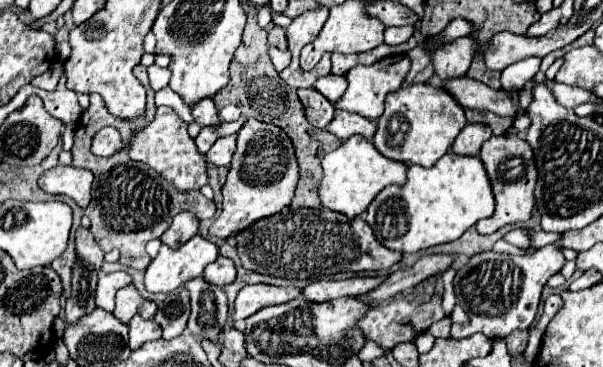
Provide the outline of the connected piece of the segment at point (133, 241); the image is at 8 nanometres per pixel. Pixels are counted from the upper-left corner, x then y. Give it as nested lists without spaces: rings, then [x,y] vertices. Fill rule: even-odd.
[[[137,64],[133,68],[133,74],[143,82],[143,86],[147,90],[145,115],[135,120],[123,121],[121,118],[113,118],[113,114],[109,114],[105,110],[101,96],[91,94],[91,106],[79,118],[77,132],[75,132],[75,144],[73,144],[71,152],[73,152],[75,168],[89,168],[95,174],[93,198],[91,198],[91,204],[85,208],[85,216],[89,216],[89,220],[91,220],[91,232],[93,232],[97,244],[101,246],[103,252],[119,248],[121,250],[119,262],[125,266],[147,268],[151,258],[145,252],[145,244],[149,240],[161,238],[161,234],[171,226],[171,220],[175,214],[187,210],[187,212],[193,212],[199,220],[207,220],[207,218],[213,218],[213,214],[215,214],[215,202],[207,200],[197,190],[179,192],[165,178],[161,178],[155,170],[129,158],[127,147],[133,130],[145,128],[149,122],[153,121],[153,114],[155,114],[155,90],[149,86],[147,68],[143,64]],[[103,126],[115,126],[124,142],[123,149],[109,158],[99,158],[91,152],[91,140]]]

